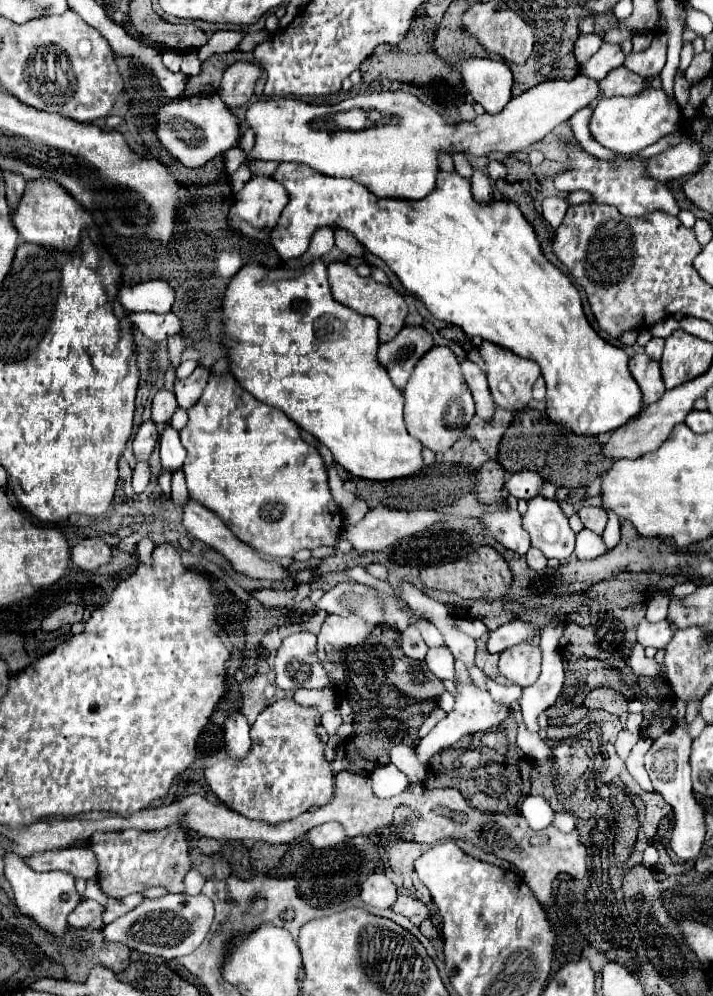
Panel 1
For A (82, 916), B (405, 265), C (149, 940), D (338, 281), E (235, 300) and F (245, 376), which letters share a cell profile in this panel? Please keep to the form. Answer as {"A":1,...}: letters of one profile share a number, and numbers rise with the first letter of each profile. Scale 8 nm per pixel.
{"A":1,"B":2,"C":3,"D":4,"E":5,"F":5}

